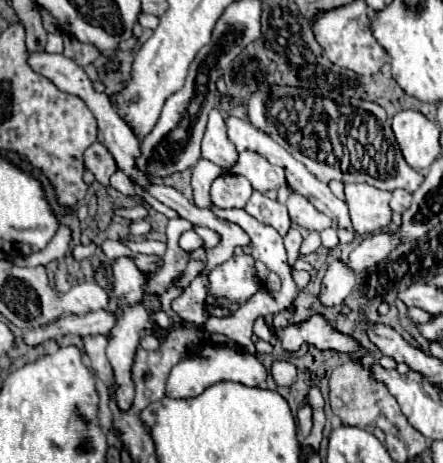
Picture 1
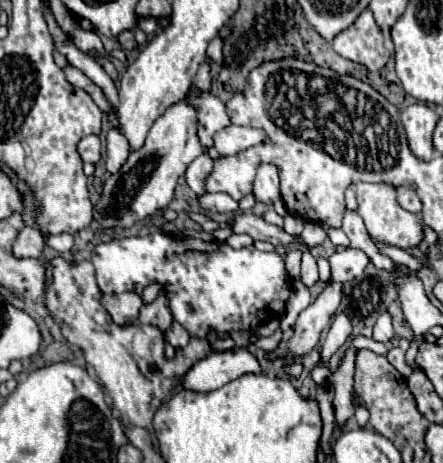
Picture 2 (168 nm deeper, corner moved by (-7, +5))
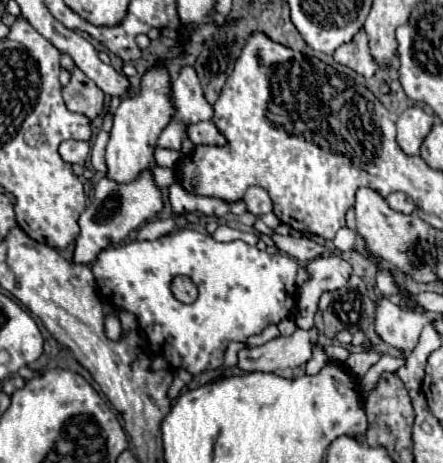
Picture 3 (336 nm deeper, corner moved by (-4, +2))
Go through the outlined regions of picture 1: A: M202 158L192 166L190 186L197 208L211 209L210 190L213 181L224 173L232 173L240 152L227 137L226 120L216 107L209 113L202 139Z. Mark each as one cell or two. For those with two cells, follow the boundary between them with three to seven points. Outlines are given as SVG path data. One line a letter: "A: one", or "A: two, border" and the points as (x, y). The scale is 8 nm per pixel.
A: two, border (202, 158), (213, 161), (223, 173)

